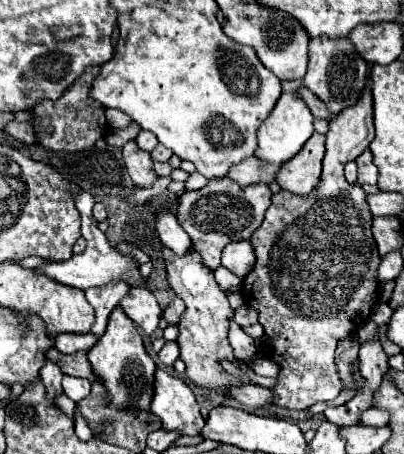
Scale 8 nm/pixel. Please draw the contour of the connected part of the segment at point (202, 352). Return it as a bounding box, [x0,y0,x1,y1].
[162,248,254,398]

